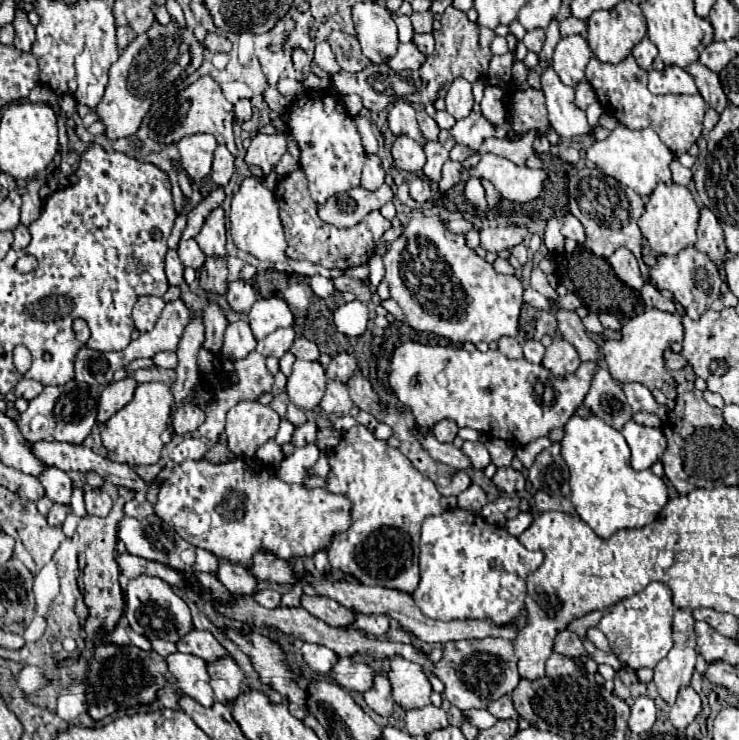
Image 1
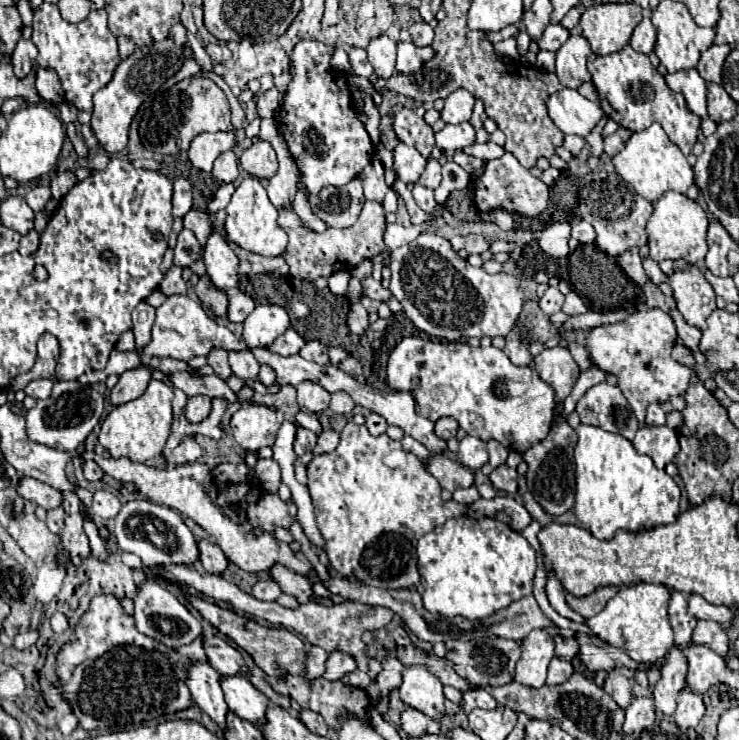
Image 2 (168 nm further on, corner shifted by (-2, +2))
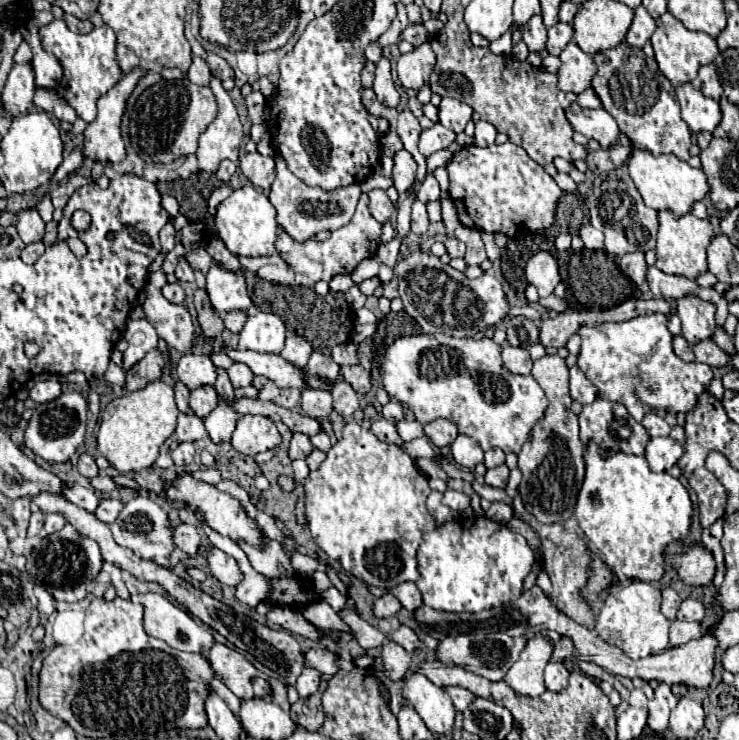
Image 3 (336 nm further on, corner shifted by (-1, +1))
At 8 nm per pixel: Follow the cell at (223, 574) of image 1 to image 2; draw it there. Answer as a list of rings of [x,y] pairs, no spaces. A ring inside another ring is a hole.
[[[207,540],[199,542],[199,552],[201,552],[201,564],[207,572],[211,574],[223,574],[229,566],[229,560],[225,558],[223,550]]]

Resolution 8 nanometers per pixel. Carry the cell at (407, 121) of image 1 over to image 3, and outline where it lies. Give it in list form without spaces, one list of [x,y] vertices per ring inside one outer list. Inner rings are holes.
[[[410,109],[400,111],[396,131],[398,131],[398,135],[400,135],[402,143],[404,143],[404,149],[410,151],[412,157],[416,159],[416,163],[418,163],[416,183],[422,183],[422,179],[424,179],[426,173],[428,173],[428,171],[426,171],[426,159],[424,159],[424,157],[420,155],[420,151],[418,151],[418,137],[420,137],[422,129],[420,129],[420,123],[418,123],[418,119],[412,115]]]

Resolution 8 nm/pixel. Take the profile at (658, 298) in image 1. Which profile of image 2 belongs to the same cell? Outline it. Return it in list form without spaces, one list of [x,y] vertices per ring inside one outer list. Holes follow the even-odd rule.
[[[671,308],[669,314],[671,314],[671,318],[675,320],[677,334],[679,334],[679,338],[683,340],[683,344],[685,344],[687,348],[691,348],[691,350],[697,350],[697,344],[699,344],[699,340],[701,340],[701,330],[695,328],[695,326],[689,326],[677,308]]]

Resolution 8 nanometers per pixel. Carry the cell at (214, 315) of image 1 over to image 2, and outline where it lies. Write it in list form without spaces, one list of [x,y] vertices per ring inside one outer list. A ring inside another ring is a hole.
[[[217,348],[217,350],[211,350],[207,354],[207,364],[215,370],[215,374],[219,378],[227,378],[231,374],[231,368],[229,368],[229,362],[227,362],[227,352]]]

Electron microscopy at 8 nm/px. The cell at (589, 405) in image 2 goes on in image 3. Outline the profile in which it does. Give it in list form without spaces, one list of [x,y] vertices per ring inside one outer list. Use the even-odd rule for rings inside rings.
[[[596,399],[594,403],[584,405],[578,419],[580,419],[580,441],[584,445],[594,441],[598,447],[604,447],[604,455],[612,455],[612,451],[624,451],[630,455],[644,455],[644,447],[646,447],[650,435],[646,433],[646,429],[638,421],[634,421],[628,415],[624,405]]]

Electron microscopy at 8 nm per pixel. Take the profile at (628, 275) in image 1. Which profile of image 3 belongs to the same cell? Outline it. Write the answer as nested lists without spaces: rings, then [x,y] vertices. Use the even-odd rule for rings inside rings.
[[[636,251],[636,253],[626,253],[624,257],[618,259],[620,269],[636,283],[642,285],[646,281],[646,261],[644,261],[644,253]]]

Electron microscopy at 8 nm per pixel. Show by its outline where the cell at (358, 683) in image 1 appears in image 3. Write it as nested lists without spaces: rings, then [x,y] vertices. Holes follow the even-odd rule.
[[[322,647],[308,649],[304,653],[304,665],[312,667],[312,669],[318,669],[324,679],[330,679],[338,671],[336,655],[332,651],[328,651],[328,649],[322,649]]]

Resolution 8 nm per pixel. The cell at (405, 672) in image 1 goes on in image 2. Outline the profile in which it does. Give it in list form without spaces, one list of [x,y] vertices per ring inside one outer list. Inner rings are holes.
[[[407,666],[403,670],[403,684],[399,686],[399,696],[407,706],[435,720],[441,720],[445,710],[443,684],[429,670],[425,670],[425,666]]]

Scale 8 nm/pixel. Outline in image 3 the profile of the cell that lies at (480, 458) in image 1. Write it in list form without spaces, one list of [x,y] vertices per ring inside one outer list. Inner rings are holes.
[[[458,435],[456,441],[450,445],[450,453],[452,453],[454,461],[466,469],[474,469],[474,465],[482,463],[482,459],[484,459],[484,451],[468,435]]]

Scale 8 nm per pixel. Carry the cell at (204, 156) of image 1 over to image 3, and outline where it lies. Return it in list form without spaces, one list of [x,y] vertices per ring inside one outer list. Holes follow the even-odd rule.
[[[212,77],[210,89],[214,91],[218,101],[218,117],[200,135],[196,157],[202,171],[216,173],[220,161],[224,159],[238,161],[238,151],[244,139],[244,131],[230,95],[216,77]]]

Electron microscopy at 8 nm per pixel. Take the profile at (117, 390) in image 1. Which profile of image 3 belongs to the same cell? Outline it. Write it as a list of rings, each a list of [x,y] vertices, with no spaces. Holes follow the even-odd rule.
[[[152,349],[142,361],[138,361],[130,371],[126,371],[126,391],[144,389],[148,383],[160,379],[164,369],[164,357],[158,349]]]

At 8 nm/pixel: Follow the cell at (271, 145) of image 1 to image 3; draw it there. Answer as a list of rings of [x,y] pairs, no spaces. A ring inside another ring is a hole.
[[[246,153],[240,159],[240,171],[252,181],[254,187],[260,187],[264,191],[270,189],[276,171],[274,171],[274,159],[272,157],[264,157],[260,153]]]

